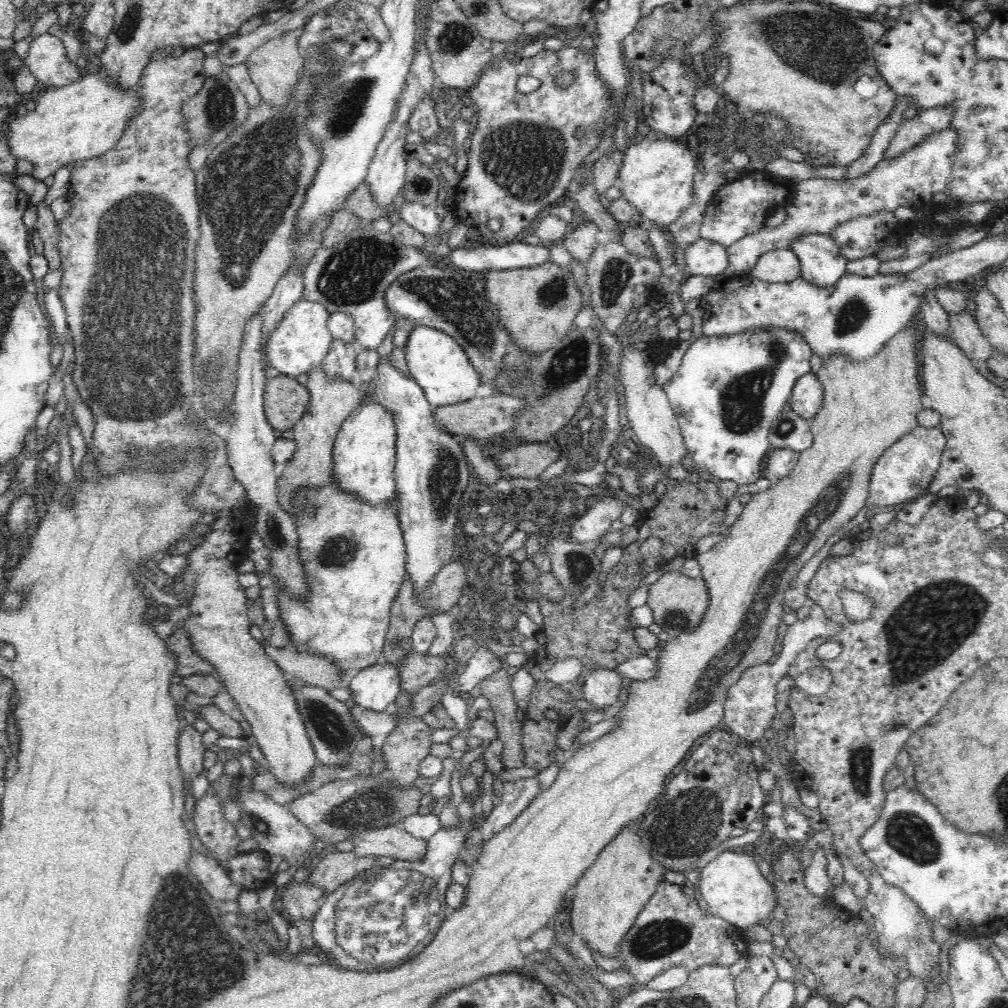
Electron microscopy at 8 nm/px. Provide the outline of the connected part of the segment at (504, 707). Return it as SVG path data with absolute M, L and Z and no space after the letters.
M502 668L486 677L481 683L482 695L486 697L495 715L497 736L502 740L501 762L504 768L525 766L522 750L523 723L516 719L516 699L512 690L512 674Z

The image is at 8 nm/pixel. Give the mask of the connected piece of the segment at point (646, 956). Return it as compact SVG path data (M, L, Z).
M665 880L658 884L653 898L627 933L620 944L618 959L634 977L634 987L644 986L673 966L683 966L692 972L701 966L732 966L743 963L748 957L749 940L744 933L726 920L701 910L696 896L688 897L682 892L682 886Z

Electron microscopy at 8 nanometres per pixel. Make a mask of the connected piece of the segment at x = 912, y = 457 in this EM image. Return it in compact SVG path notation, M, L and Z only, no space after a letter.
M918 425L915 430L906 434L878 458L878 463L873 469L865 506L869 508L872 505L892 506L919 495L933 482L940 468L941 456L946 444L946 436L938 427L925 428Z

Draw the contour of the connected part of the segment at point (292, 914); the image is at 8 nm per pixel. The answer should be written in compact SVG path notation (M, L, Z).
M292 879L278 890L276 905L289 923L295 923L298 920L314 920L324 900L325 894L320 887L308 885L307 880Z

